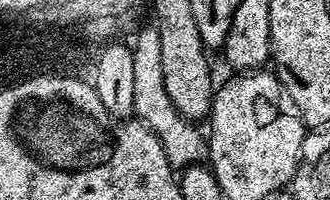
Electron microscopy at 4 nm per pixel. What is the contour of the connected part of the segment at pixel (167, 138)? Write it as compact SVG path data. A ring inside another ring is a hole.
M144 26L133 39L133 81L135 82L134 114L148 127L165 149L165 157L171 162L172 168L184 169L191 164L198 164L208 154L209 143L199 136L194 122L183 118L179 110L169 101L169 93L165 93L165 81L161 69L161 41L159 32L154 26ZM203 155L203 158L201 158Z

